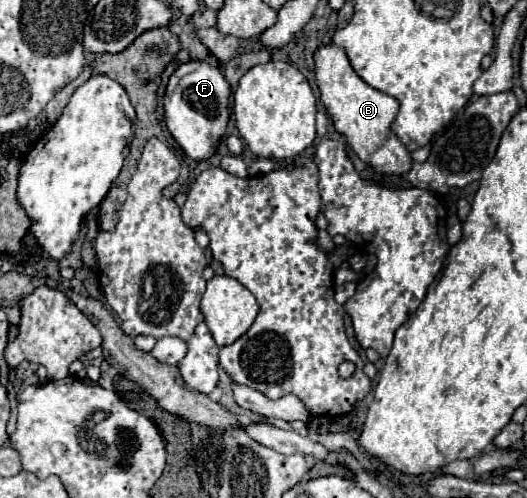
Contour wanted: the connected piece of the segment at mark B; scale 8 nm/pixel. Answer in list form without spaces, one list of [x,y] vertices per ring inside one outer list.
[[[336,44],[320,46],[314,54],[316,64],[316,84],[320,88],[320,100],[330,114],[336,132],[346,136],[350,148],[358,154],[358,158],[370,166],[374,166],[380,174],[402,176],[410,170],[410,154],[404,144],[390,130],[392,120],[398,114],[398,100],[368,86],[350,66],[350,60],[342,48]]]

